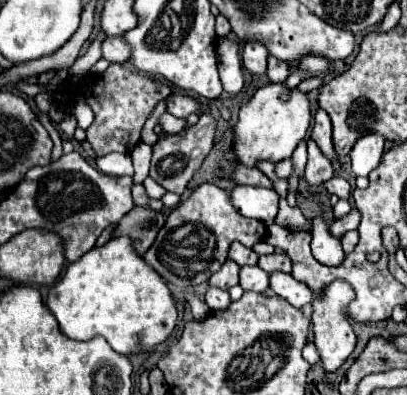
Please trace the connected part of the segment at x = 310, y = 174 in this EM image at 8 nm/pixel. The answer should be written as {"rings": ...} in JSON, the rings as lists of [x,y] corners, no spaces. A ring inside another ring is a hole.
{"rings":[[[313,139],[307,141],[307,151],[309,151],[309,161],[305,167],[305,179],[309,185],[321,185],[327,179],[333,177],[333,167],[325,155],[321,155],[321,149]]]}

